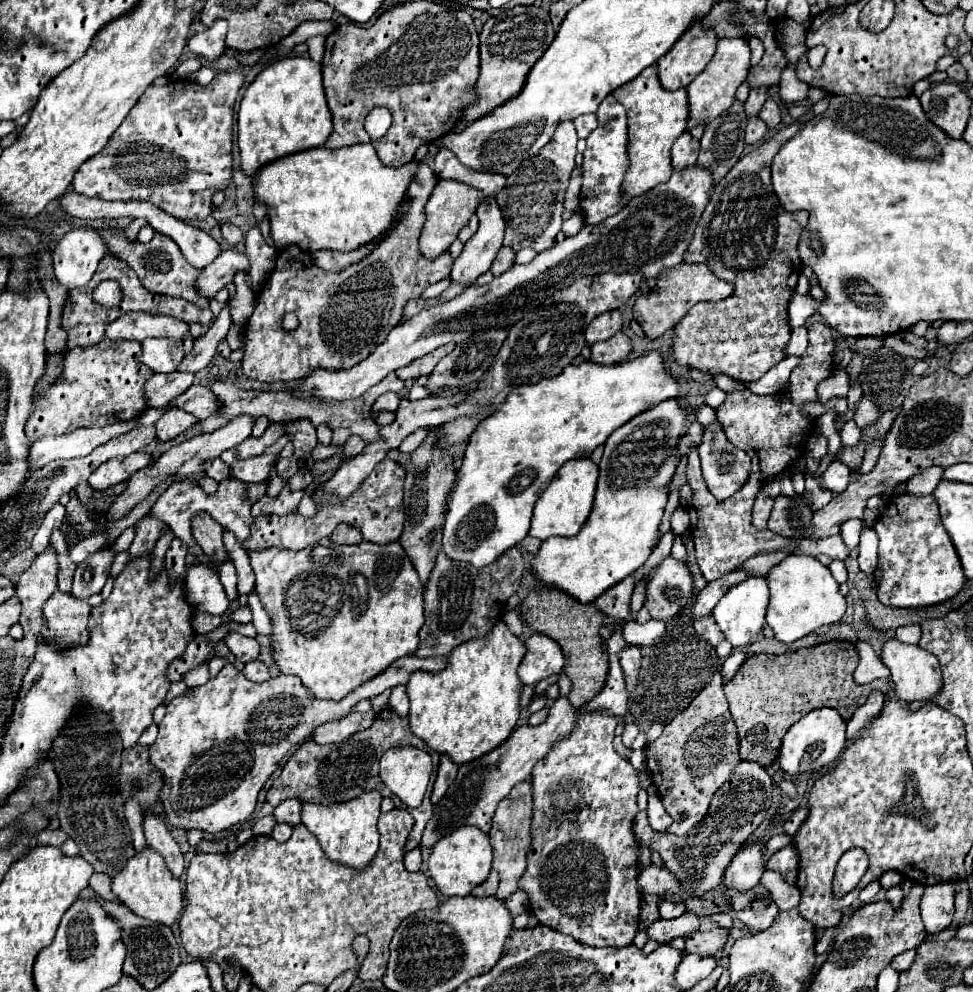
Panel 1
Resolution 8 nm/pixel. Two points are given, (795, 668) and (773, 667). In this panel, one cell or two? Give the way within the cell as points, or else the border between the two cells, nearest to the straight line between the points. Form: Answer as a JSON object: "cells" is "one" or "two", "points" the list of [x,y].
{"cells":"one","points":[[784,668]]}

